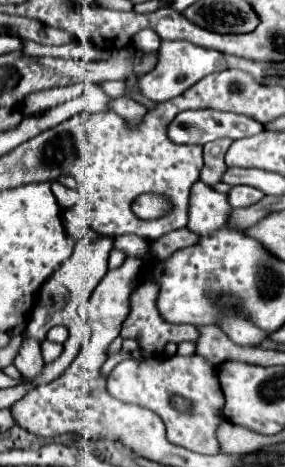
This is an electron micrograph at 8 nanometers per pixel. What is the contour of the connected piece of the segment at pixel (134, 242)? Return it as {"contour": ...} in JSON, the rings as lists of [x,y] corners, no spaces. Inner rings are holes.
{"contour":[[[134,233],[118,235],[114,239],[114,247],[126,251],[126,256],[140,257],[140,259],[150,250],[149,243],[145,239],[134,235]]]}

